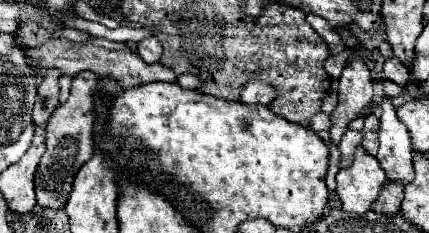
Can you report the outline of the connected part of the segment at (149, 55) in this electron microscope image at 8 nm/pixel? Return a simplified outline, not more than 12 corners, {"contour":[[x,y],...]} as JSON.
{"contour":[[155,36],[137,44],[139,54],[147,64],[161,58],[161,44]]}

